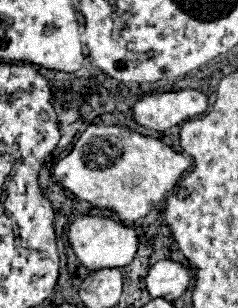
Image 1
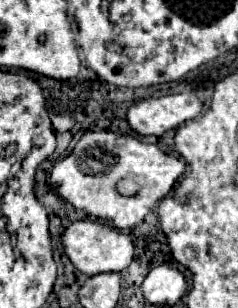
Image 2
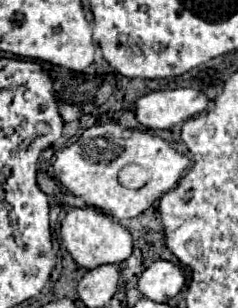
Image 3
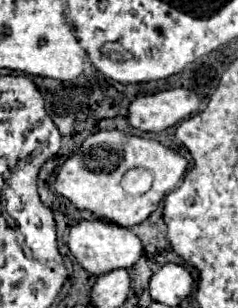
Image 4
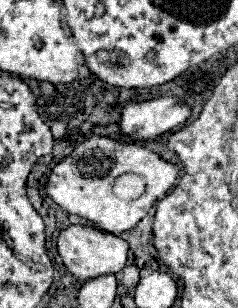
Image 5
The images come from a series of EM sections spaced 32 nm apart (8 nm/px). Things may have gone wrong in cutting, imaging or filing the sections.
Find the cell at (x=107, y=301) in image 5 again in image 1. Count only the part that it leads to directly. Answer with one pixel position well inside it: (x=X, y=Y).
(x=100, y=292)

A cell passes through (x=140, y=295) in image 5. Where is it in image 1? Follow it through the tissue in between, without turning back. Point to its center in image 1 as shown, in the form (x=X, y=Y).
(x=169, y=280)

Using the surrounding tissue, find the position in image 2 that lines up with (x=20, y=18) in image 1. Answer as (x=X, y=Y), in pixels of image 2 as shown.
(x=16, y=23)

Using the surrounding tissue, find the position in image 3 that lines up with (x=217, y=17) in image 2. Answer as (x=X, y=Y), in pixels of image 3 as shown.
(x=228, y=15)

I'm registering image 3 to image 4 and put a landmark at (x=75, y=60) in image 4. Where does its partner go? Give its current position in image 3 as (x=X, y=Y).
(x=87, y=52)

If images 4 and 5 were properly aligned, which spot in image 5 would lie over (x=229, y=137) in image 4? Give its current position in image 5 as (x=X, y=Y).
(x=222, y=146)

